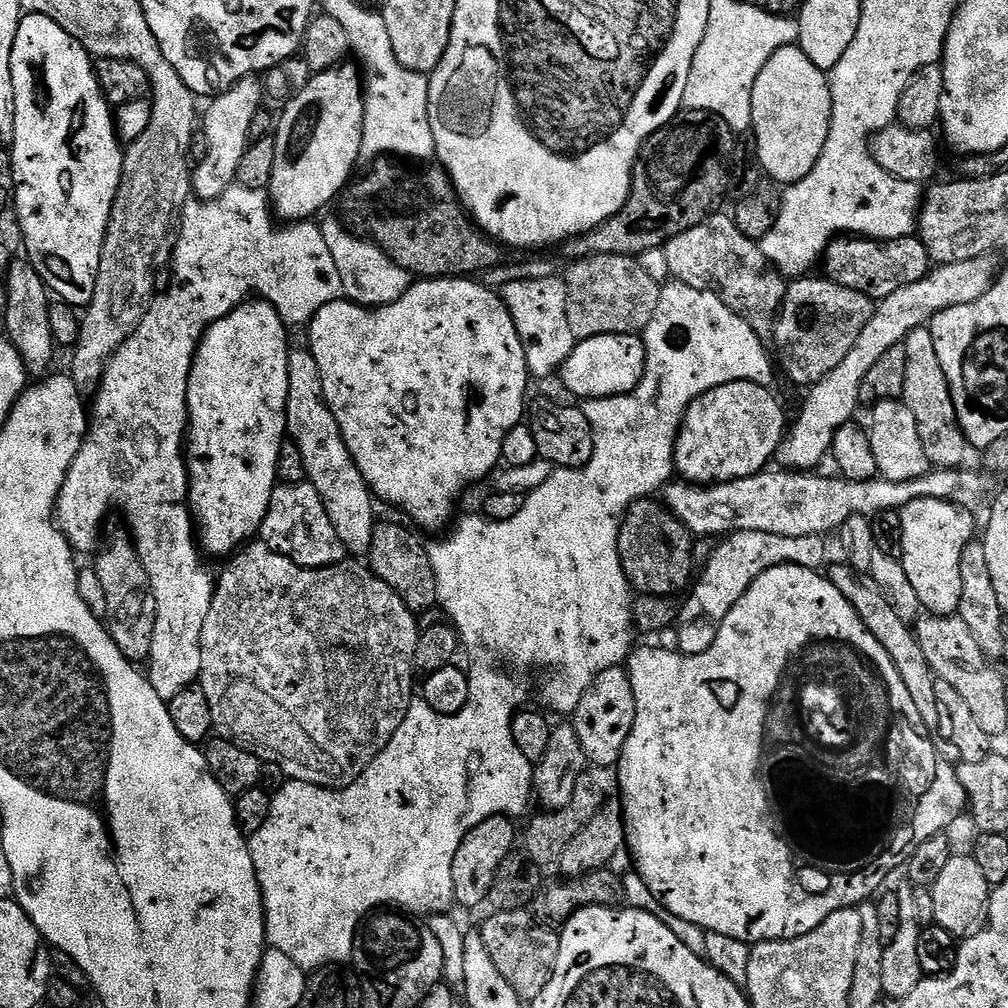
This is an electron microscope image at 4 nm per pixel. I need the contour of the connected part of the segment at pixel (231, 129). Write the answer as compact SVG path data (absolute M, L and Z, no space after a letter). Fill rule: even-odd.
M255 75L247 76L232 88L219 93L211 101L208 109L202 112L202 136L204 132L204 157L200 165L191 169L192 191L197 200L213 200L236 184L238 162L242 162L242 154L246 154L250 137L253 135L252 123L265 103L264 89Z

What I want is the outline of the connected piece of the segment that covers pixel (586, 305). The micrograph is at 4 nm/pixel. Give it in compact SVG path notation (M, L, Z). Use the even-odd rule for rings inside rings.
M598 254L573 260L562 276L566 286L566 318L577 341L598 334L640 334L658 310L661 285L646 274L635 256Z

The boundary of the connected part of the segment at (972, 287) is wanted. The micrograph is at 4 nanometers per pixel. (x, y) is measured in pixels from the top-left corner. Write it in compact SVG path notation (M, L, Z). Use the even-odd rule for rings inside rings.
M981 258L970 262L954 262L953 264L941 264L933 267L928 275L910 286L902 286L894 290L884 300L875 305L870 322L858 334L858 342L850 346L850 354L826 374L816 384L807 389L808 397L796 416L796 421L791 421L786 435L780 441L774 460L781 469L806 472L816 470L823 460L832 451L834 434L844 424L853 419L856 408L861 407L860 383L862 378L874 367L874 362L886 354L896 344L903 344L904 339L914 329L927 325L942 310L950 310L954 306L966 306L966 302L974 302L986 294L992 281L998 275L998 267L992 258ZM780 463L780 464L779 464Z

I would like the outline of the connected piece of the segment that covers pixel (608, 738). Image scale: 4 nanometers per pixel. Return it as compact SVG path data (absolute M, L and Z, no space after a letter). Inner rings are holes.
M623 667L608 668L598 674L598 678L594 678L570 716L572 729L578 734L578 742L582 742L582 750L589 765L597 764L600 768L608 768L611 764L612 767L619 765L624 743L626 738L630 738L630 730L634 726L635 713L634 690Z

